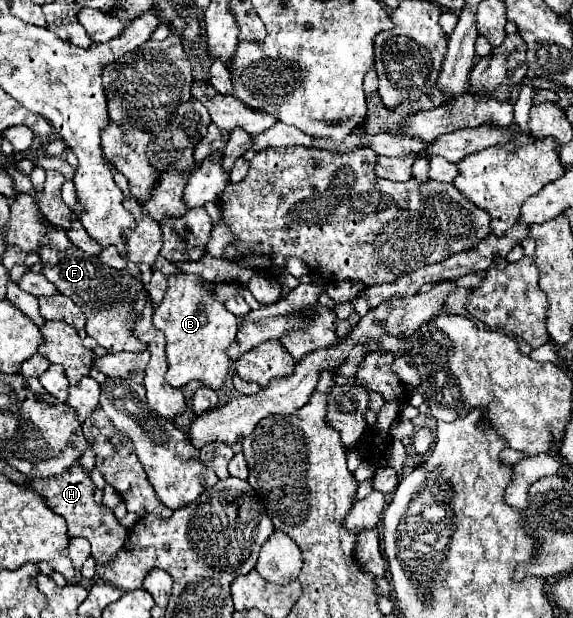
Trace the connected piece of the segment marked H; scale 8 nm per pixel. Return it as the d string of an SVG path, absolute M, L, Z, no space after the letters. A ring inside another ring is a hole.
M74 461L74 465L70 465L70 469L66 469L66 473L60 473L60 475L48 477L48 479L28 479L26 483L34 491L38 491L38 495L44 497L46 505L50 505L50 509L54 513L58 513L66 519L70 537L84 537L90 541L92 557L96 563L106 563L106 561L114 559L114 555L126 541L128 531L116 521L116 517L110 509L98 507L94 503L94 483L90 479L90 473L82 469L80 461Z

